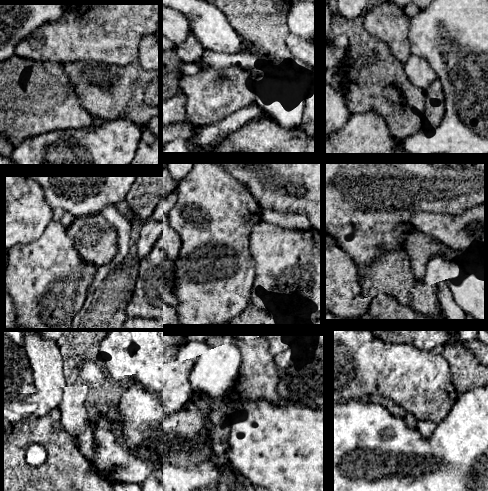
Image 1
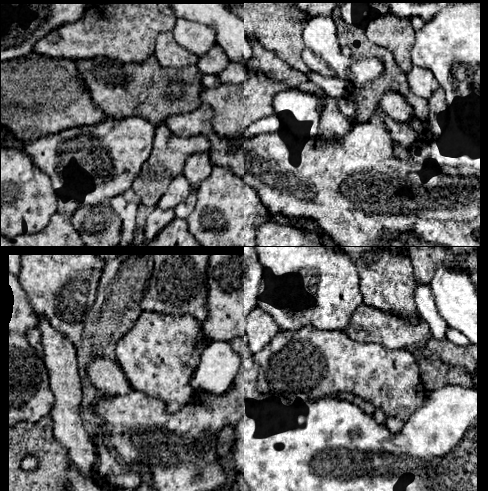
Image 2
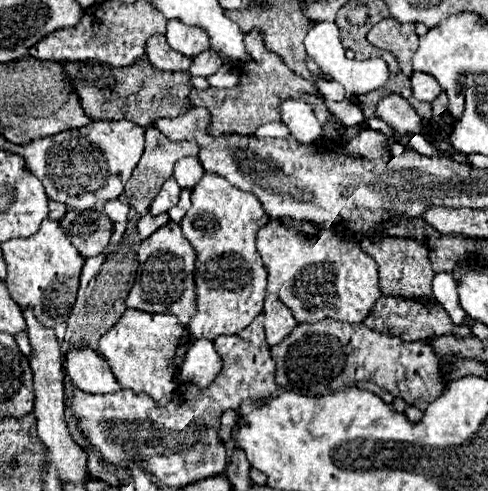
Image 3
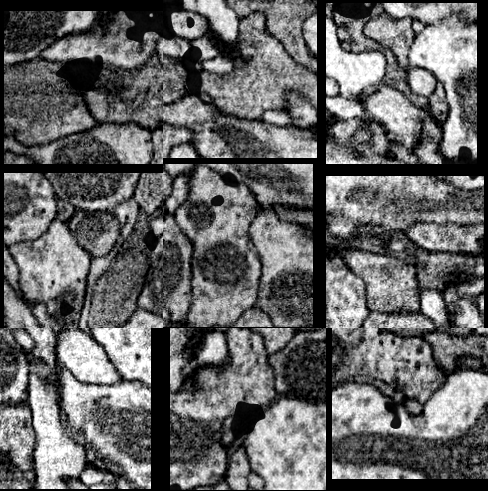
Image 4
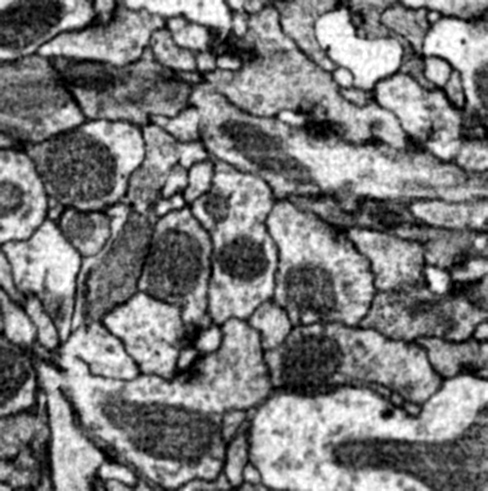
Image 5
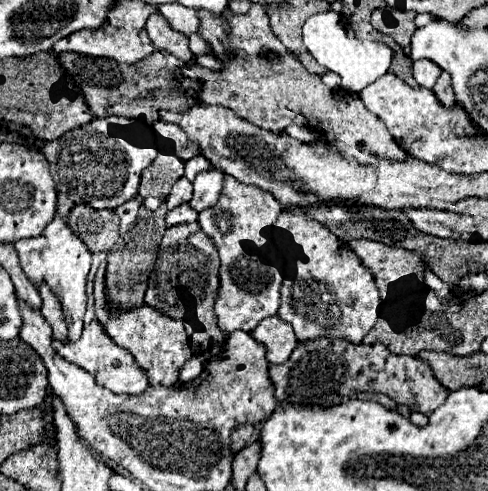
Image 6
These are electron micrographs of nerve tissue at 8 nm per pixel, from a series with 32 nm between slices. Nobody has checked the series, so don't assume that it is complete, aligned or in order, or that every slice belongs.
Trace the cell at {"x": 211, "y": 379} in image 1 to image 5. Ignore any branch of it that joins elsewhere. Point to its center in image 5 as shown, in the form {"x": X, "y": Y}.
{"x": 210, "y": 340}

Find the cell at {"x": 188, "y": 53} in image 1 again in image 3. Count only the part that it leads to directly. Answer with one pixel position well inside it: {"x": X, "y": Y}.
{"x": 207, "y": 63}

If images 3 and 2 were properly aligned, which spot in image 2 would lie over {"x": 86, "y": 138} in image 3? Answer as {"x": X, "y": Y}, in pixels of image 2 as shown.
{"x": 94, "y": 135}

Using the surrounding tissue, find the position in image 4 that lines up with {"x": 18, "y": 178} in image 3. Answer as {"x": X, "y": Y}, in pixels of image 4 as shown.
{"x": 29, "y": 180}

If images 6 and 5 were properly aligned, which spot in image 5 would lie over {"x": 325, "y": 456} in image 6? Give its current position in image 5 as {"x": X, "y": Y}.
{"x": 319, "y": 443}

